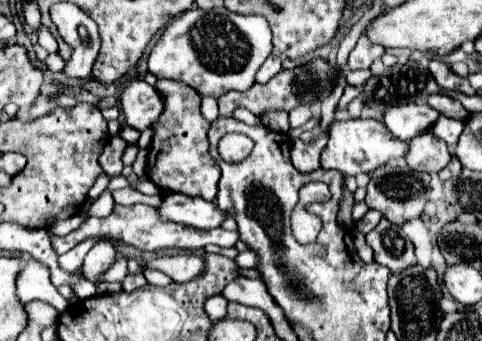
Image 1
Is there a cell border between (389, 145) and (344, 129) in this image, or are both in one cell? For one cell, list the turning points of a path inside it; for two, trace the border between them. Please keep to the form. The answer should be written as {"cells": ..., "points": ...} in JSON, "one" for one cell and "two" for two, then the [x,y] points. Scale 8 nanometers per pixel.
{"cells":"one","points":[[346,135]]}

